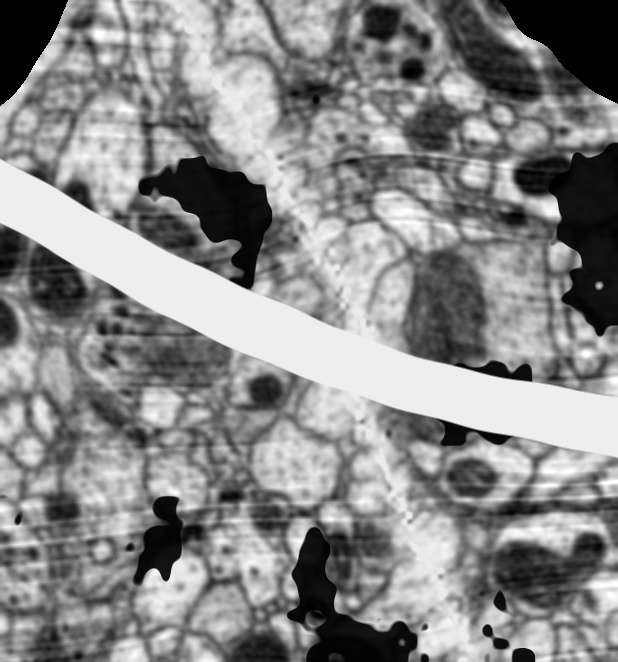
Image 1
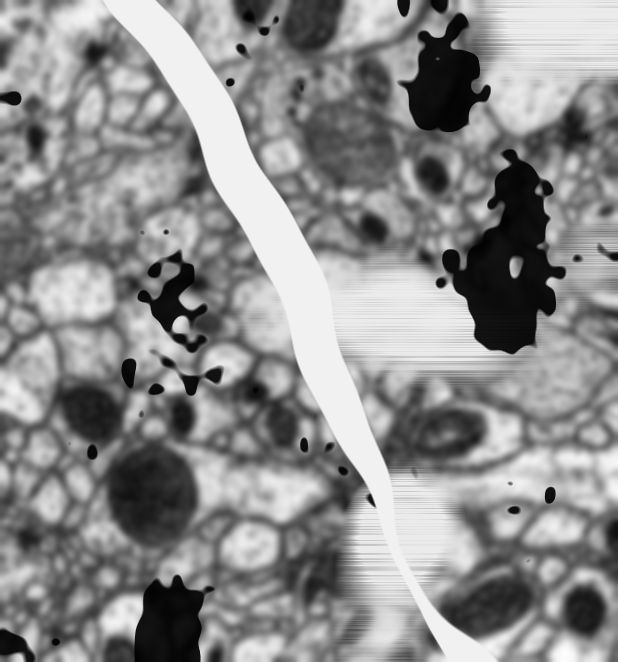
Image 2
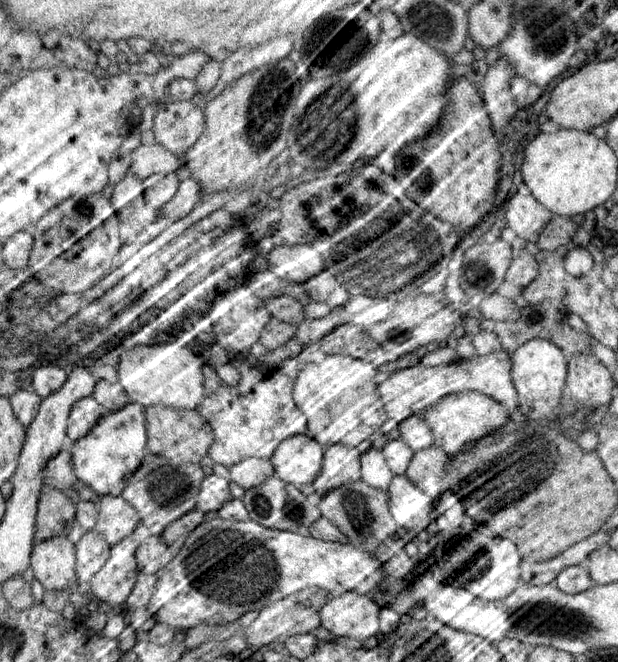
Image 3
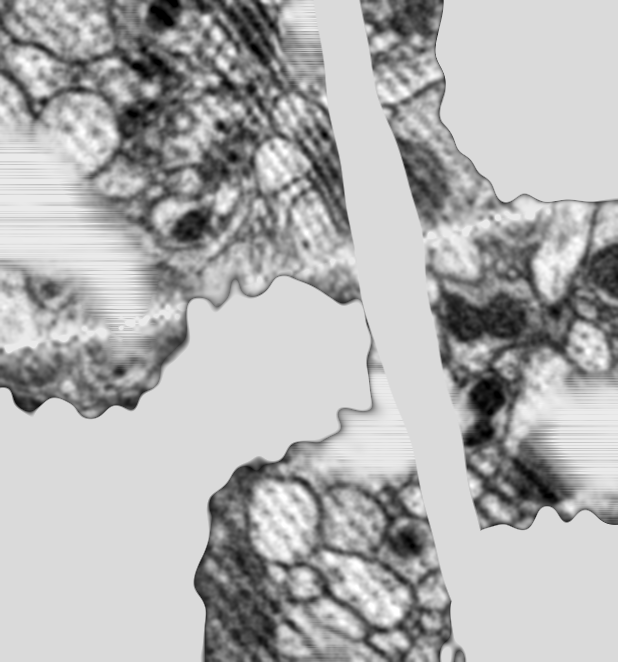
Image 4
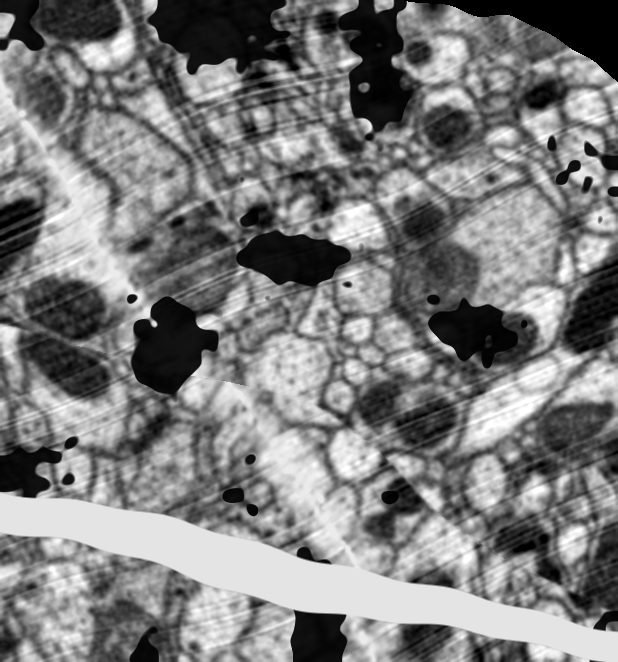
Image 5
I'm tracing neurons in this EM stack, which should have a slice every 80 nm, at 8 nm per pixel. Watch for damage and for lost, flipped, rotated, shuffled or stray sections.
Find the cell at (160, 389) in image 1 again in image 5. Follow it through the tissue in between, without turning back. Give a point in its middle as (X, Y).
(199, 391)

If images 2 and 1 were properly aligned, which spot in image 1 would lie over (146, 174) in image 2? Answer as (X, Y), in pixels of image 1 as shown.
(103, 468)

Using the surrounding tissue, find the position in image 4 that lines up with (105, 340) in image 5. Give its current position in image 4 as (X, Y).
(80, 377)

